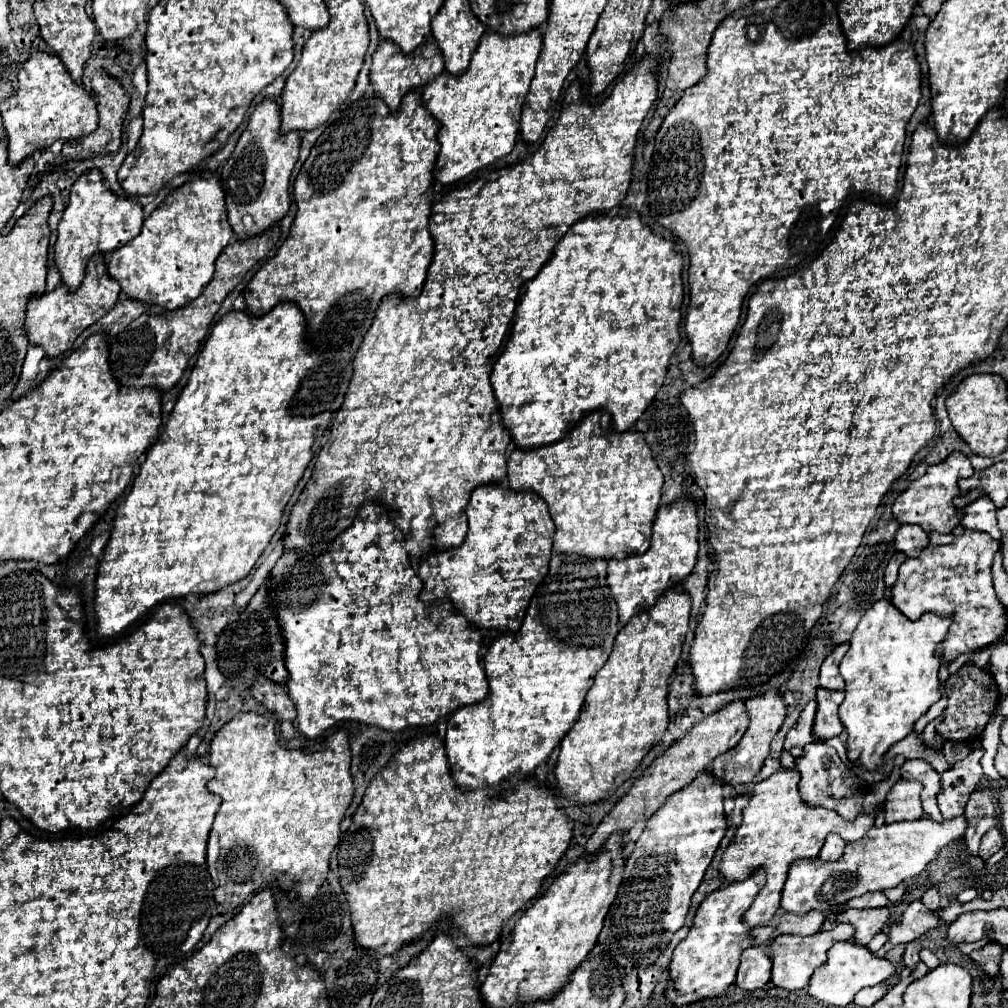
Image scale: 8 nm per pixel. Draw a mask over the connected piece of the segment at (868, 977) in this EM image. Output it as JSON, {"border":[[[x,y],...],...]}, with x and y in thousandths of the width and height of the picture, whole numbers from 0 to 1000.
{"border":[[[837,933],[837,935],[827,937],[821,942],[819,956],[815,956],[813,960],[808,962],[808,968],[804,970],[802,986],[808,988],[810,992],[815,992],[825,998],[839,998],[847,992],[847,988],[855,980],[869,978],[869,976],[877,974],[879,970],[883,970],[887,964],[889,964],[889,960],[879,950],[871,950],[859,938],[853,938],[845,933]]]}

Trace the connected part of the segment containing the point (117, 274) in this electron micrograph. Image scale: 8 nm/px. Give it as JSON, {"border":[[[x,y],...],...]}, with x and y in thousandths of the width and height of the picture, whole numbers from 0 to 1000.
{"border":[[[204,171],[202,175],[190,175],[187,183],[165,194],[165,198],[143,218],[143,224],[133,238],[123,242],[109,254],[107,272],[121,284],[121,290],[127,296],[149,304],[161,304],[165,308],[175,308],[200,292],[210,276],[212,258],[230,236],[232,230],[224,216],[222,192],[216,177],[208,171]]]}

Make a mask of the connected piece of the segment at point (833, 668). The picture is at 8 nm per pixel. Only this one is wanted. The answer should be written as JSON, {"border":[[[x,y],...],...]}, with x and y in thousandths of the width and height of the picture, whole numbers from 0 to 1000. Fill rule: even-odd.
{"border":[[[841,637],[837,639],[831,639],[817,655],[815,663],[813,663],[813,681],[819,683],[819,685],[835,685],[837,683],[837,675],[831,667],[831,659],[833,655],[837,653],[839,649],[839,643],[841,643]]]}

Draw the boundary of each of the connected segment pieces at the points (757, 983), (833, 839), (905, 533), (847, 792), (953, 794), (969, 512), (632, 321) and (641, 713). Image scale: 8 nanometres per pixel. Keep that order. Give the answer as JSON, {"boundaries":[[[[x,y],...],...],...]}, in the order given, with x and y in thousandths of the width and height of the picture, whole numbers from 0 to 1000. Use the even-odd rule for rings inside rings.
{"boundaries":[[[[762,933],[762,935],[756,935],[754,938],[744,938],[736,944],[734,960],[732,960],[732,968],[730,968],[730,976],[736,982],[742,984],[742,982],[756,980],[764,972],[766,954],[760,946],[760,938],[766,935],[768,933]]],[[[827,827],[821,829],[819,837],[817,837],[815,845],[813,845],[813,853],[817,853],[817,855],[831,853],[835,849],[835,845],[837,845],[837,839],[839,839],[839,835],[833,829],[827,829]]],[[[895,520],[889,528],[889,546],[897,548],[899,552],[911,552],[915,544],[923,540],[921,528],[915,526],[911,520]]],[[[819,736],[800,738],[798,750],[794,750],[790,756],[790,764],[796,770],[794,772],[794,790],[796,790],[796,794],[800,794],[800,798],[829,804],[829,806],[833,806],[833,810],[843,812],[843,813],[851,806],[855,806],[855,796],[857,796],[861,778],[851,770],[845,770],[841,776],[841,760],[833,754],[829,744],[825,740],[821,740]]],[[[974,740],[966,742],[954,756],[944,760],[935,768],[933,786],[931,786],[931,802],[937,812],[956,808],[958,794],[962,786],[972,778],[976,766],[972,760],[972,752],[976,750]]],[[[974,492],[956,504],[954,522],[962,526],[980,528],[984,534],[992,536],[992,528],[988,522],[988,502],[980,492]]],[[[625,210],[619,216],[615,216],[615,214],[603,216],[603,214],[593,212],[593,214],[583,214],[581,218],[575,218],[573,222],[569,222],[569,226],[565,226],[565,230],[562,230],[562,234],[554,240],[554,244],[550,246],[550,254],[538,264],[534,274],[528,276],[526,280],[522,280],[516,286],[516,296],[514,296],[514,302],[512,302],[512,313],[510,313],[508,329],[502,337],[500,349],[494,353],[494,357],[488,365],[488,371],[486,371],[486,379],[488,379],[488,385],[490,385],[492,397],[496,401],[498,421],[506,429],[506,435],[512,440],[512,444],[530,446],[530,444],[536,444],[536,442],[550,440],[556,435],[560,435],[587,407],[601,407],[607,415],[607,425],[611,429],[625,427],[629,423],[629,419],[637,413],[641,403],[647,399],[647,395],[653,391],[655,383],[659,381],[663,357],[669,351],[671,343],[675,341],[673,325],[675,325],[677,298],[679,298],[677,252],[675,252],[675,248],[671,246],[671,242],[667,238],[661,238],[661,236],[655,236],[655,234],[647,232],[645,226],[641,226],[635,220],[633,210]]],[[[679,585],[661,587],[645,607],[629,611],[609,637],[607,649],[591,669],[581,688],[575,712],[556,738],[552,778],[562,794],[591,798],[603,794],[621,774],[627,772],[637,752],[663,724],[663,673],[677,647],[683,625],[685,593]]]]}

